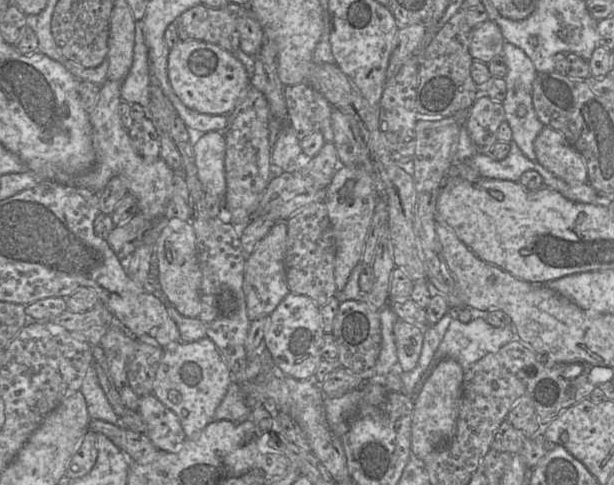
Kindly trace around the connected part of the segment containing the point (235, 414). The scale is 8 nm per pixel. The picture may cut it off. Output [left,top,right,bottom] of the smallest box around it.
[213,380,251,423]

